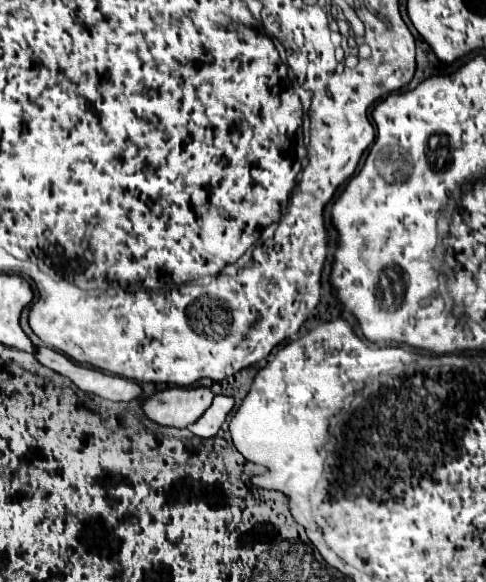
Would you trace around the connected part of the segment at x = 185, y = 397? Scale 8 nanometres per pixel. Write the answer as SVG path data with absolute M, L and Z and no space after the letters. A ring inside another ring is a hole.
M173 387L155 393L145 401L143 411L149 419L165 427L189 427L211 405L213 391L209 387Z

